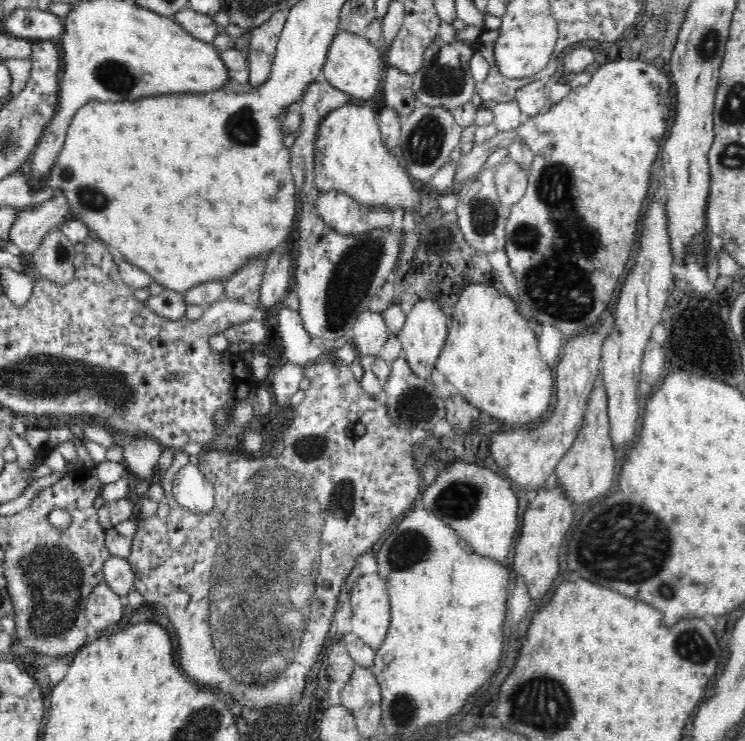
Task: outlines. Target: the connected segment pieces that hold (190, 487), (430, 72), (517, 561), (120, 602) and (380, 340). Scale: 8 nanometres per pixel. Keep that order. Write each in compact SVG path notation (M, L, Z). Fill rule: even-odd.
M186 463L177 473L173 489L178 503L195 514L210 512L215 503L214 489L196 464Z
M438 36L435 37L424 50L422 68L412 77L412 90L417 101L429 106L445 105L448 109L454 110L456 106L475 99L476 81L471 74L470 62L476 52L475 45L470 46L466 40L460 43L460 38L454 38L452 42L444 42Z
M556 482L554 486L544 486L542 483L536 490L536 496L528 502L526 510L522 512L522 526L520 526L520 534L517 534L518 540L516 540L514 558L512 558L516 568L516 574L513 577L520 576L524 579L532 598L542 598L550 590L550 584L558 570L556 554L566 532L570 530L572 514L574 514L574 503L562 484L556 484Z
M105 580L100 582L92 588L84 602L87 625L96 632L106 630L119 622L125 605L124 598L112 590Z
M368 308L358 315L349 337L353 339L359 356L376 356L380 354L390 333L382 312L371 311Z

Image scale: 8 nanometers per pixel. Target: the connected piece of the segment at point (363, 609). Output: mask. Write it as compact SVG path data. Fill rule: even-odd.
M366 574L366 576L360 576L356 580L356 584L352 586L350 592L350 606L354 632L360 636L358 641L368 644L377 651L386 636L391 613L387 586L379 574Z

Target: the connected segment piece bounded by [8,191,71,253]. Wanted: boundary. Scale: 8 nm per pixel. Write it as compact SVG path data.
M55 191L54 197L48 202L16 211L8 239L18 245L21 252L34 253L44 235L58 228L58 224L70 217L66 199L60 192Z

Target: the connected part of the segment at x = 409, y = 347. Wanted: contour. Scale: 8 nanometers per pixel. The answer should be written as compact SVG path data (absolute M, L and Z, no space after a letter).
M422 298L418 300L410 312L408 312L403 330L397 336L400 339L402 348L405 351L405 358L410 367L414 369L421 377L430 378L431 372L434 369L434 361L440 354L442 345L448 336L449 320L442 310L442 304L436 298Z

